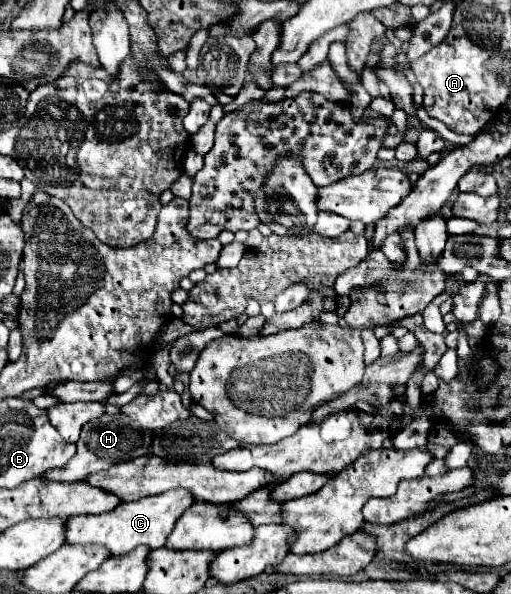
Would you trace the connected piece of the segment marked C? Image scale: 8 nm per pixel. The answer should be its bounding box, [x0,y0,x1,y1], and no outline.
[65,490,193,556]

